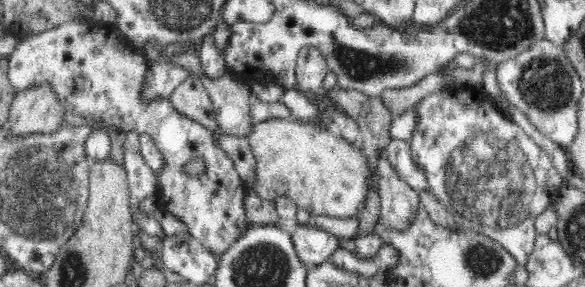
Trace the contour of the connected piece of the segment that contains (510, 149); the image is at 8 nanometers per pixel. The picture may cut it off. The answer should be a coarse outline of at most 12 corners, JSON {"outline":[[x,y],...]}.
{"outline":[[484,86],[416,106],[440,207],[524,267],[566,187]]}

